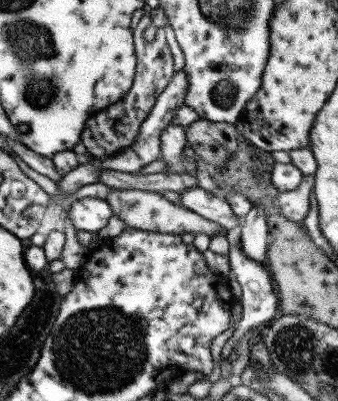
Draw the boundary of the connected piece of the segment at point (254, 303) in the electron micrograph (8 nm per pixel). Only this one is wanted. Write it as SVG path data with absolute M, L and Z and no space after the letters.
M232 244L228 249L227 259L229 262L230 275L232 275L241 288L241 296L238 300L242 305L241 318L236 323L236 335L241 335L248 330L251 330L253 326L262 326L263 322L272 321L277 312L277 294L274 289L274 284L271 280L271 275L268 269L256 262L250 260L247 256L244 256L242 249L237 244Z

